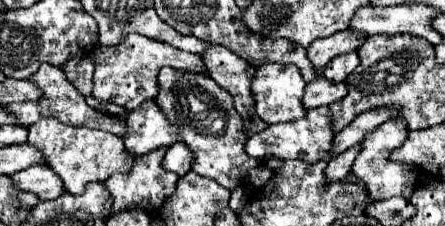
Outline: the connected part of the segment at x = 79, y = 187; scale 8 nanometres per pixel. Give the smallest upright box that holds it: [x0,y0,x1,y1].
[29,117,133,195]

